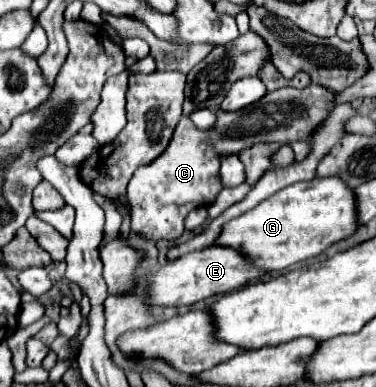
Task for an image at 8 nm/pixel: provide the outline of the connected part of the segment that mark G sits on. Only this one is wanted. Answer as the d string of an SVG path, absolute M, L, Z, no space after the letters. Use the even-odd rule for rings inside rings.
M332 176L298 182L276 192L254 210L230 220L216 244L242 250L250 254L254 266L280 272L296 262L320 256L328 246L354 234L360 228L356 208L356 194L342 178Z

